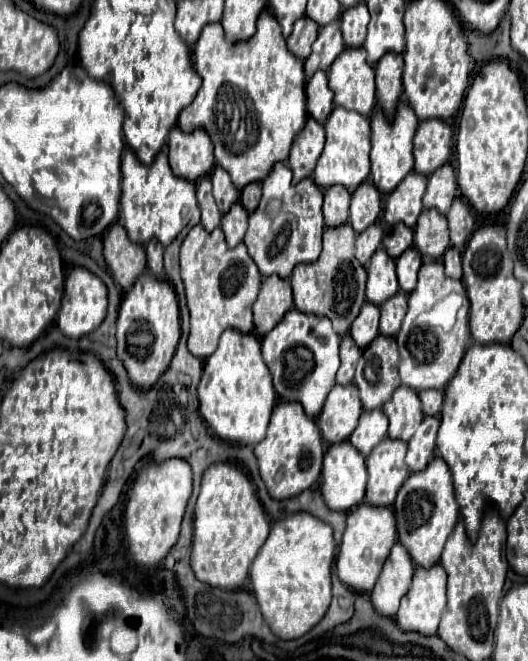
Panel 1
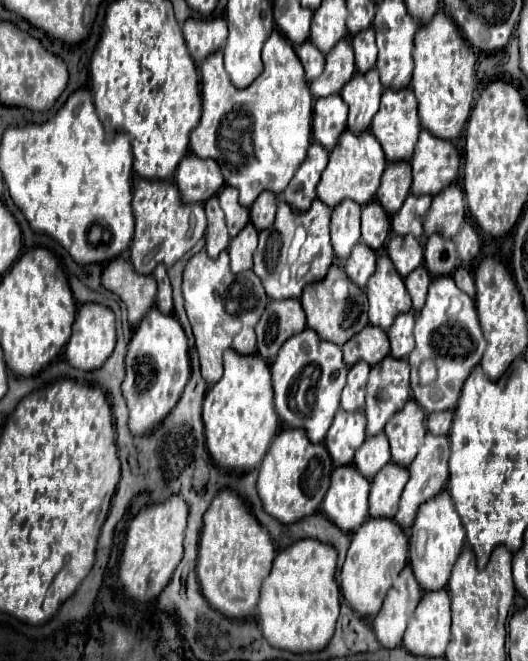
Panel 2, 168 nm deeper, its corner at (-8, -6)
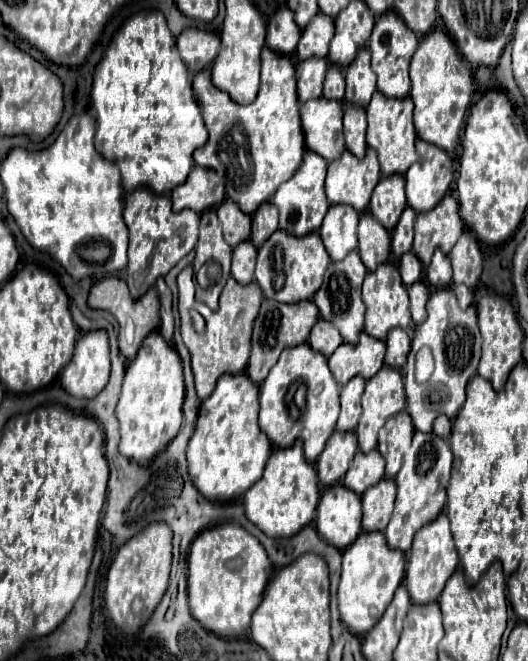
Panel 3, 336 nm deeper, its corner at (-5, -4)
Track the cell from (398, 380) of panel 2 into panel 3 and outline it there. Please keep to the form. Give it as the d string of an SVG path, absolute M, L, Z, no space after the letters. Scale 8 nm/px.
M384 365L368 383L362 397L362 417L358 423L360 451L368 453L378 443L378 431L392 415L406 407L404 377L400 369Z

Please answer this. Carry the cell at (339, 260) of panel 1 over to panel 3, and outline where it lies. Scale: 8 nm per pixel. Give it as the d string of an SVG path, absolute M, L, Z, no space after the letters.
M318 317L314 329L310 331L308 341L310 341L312 349L316 349L316 351L324 353L326 357L330 357L342 345L342 335L330 321L324 321L322 317Z

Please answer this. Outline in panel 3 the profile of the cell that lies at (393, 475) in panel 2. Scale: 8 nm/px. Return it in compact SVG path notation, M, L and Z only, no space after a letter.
M380 479L374 487L362 493L362 529L364 531L384 531L390 523L396 501L394 479Z

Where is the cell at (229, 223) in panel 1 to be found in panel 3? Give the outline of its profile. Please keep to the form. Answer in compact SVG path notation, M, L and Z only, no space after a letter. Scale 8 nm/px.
M250 239L238 243L232 251L232 277L248 285L254 281L254 267L256 267L256 247Z

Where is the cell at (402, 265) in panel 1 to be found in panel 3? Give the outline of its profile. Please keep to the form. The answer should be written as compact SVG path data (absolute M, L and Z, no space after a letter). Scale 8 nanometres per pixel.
M416 281L414 285L408 285L408 295L410 295L410 311L412 311L412 321L418 323L426 315L424 305L428 301L430 289L424 281Z

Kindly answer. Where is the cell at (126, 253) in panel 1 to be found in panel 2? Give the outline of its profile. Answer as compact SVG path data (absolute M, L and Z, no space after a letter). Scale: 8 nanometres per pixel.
M119 257L103 267L101 283L105 289L109 289L111 293L121 297L121 301L127 307L129 323L133 329L137 329L141 319L155 305L157 283L155 283L153 275L135 273L131 263L127 259Z

